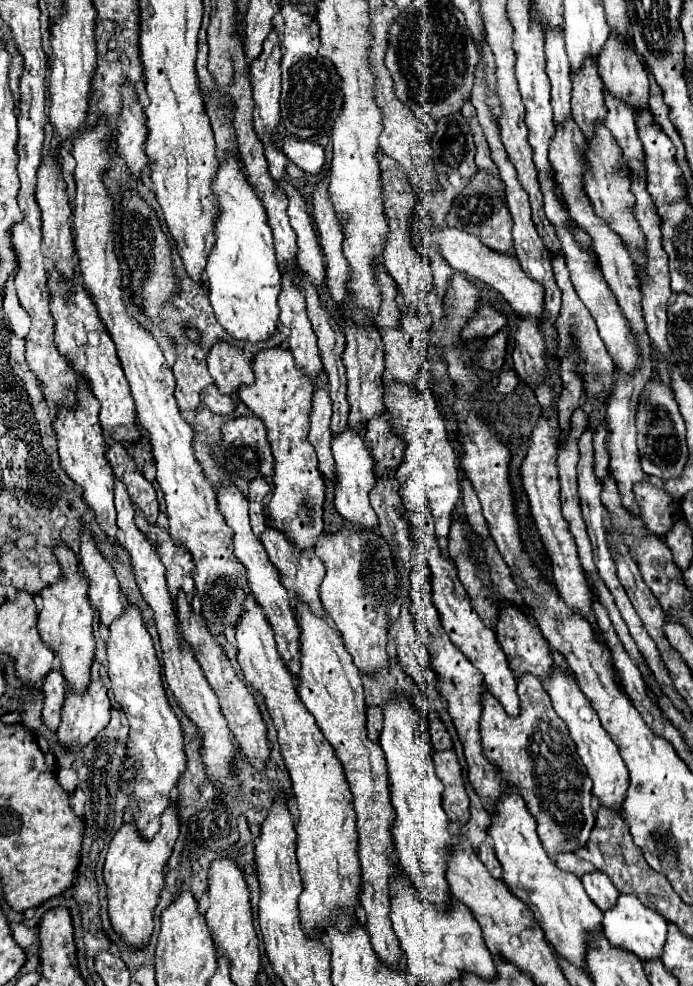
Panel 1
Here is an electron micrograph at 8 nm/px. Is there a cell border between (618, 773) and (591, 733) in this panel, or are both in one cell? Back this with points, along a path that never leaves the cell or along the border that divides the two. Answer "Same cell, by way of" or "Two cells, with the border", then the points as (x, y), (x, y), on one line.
Same cell, by way of (602, 745)

